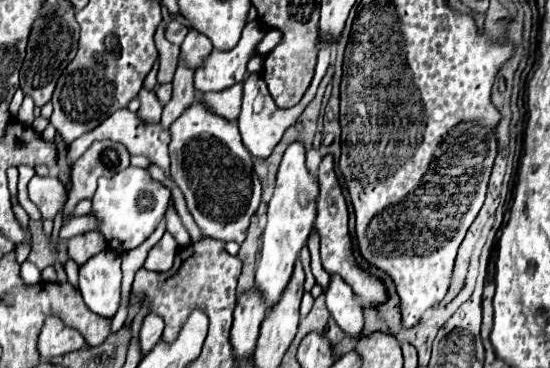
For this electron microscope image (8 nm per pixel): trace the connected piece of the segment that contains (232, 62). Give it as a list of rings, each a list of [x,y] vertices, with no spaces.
[[[253,20],[243,28],[241,40],[233,50],[213,50],[209,58],[195,70],[195,90],[219,92],[245,80],[247,62],[255,54],[255,48],[263,36],[265,30],[257,20]]]

